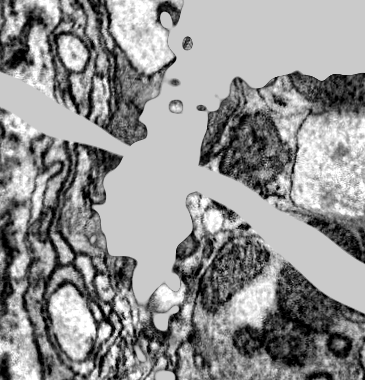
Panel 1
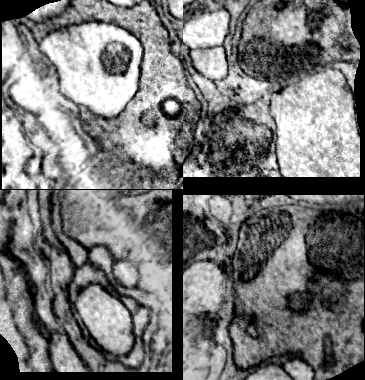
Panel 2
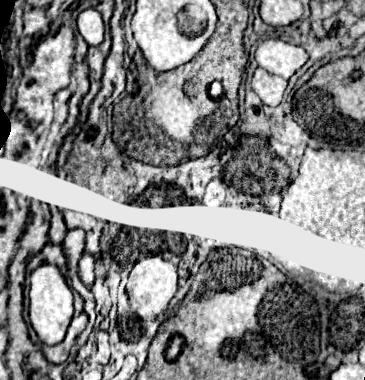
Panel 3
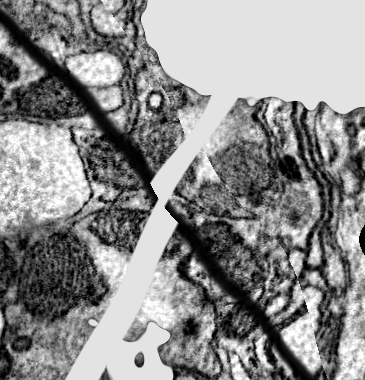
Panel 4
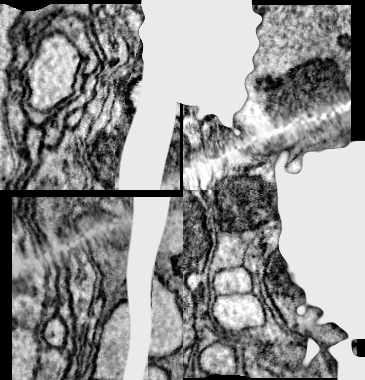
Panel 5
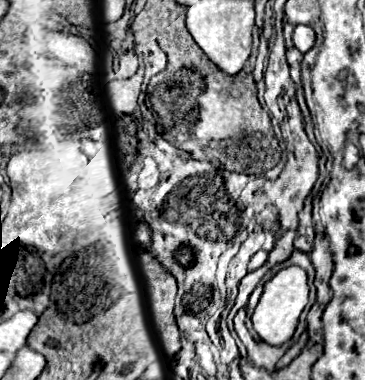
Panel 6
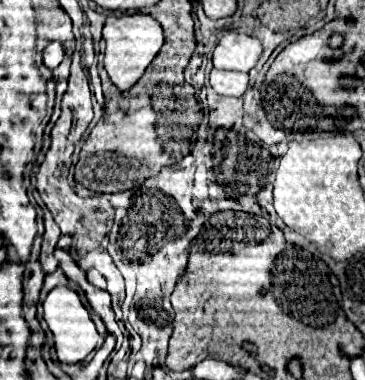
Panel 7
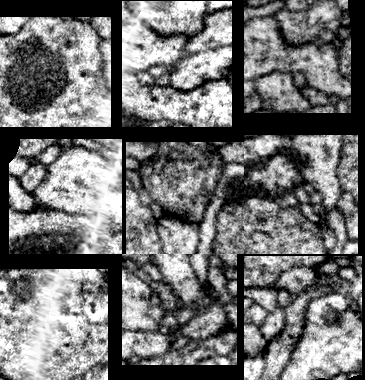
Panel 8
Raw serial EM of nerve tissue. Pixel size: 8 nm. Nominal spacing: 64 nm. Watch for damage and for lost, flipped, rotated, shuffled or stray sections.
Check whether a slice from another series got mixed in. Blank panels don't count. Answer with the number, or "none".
8

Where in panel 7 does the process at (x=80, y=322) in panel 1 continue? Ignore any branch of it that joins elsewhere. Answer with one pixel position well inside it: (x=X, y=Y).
(x=75, y=337)

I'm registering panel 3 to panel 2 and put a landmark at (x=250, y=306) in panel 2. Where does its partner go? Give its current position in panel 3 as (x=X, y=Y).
(x=182, y=333)

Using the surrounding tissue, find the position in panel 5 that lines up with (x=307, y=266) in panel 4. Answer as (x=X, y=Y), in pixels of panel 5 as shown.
(x=45, y=133)

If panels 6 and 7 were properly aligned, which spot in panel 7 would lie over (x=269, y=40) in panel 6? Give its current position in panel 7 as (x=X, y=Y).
(x=87, y=57)

